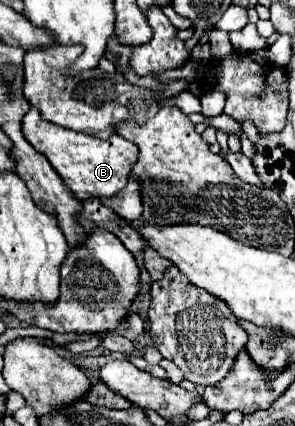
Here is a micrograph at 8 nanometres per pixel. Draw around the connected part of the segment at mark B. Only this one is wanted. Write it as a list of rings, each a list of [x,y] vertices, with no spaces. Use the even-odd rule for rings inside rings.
[[[31,107],[31,111],[27,111],[27,115],[23,117],[23,135],[27,135],[27,141],[37,151],[43,151],[43,155],[47,155],[49,163],[55,167],[55,171],[59,171],[65,187],[79,201],[87,201],[91,197],[115,197],[119,189],[125,187],[131,167],[135,165],[139,155],[139,147],[117,133],[113,133],[105,141],[85,133],[75,133],[55,123],[43,121],[35,107]]]

